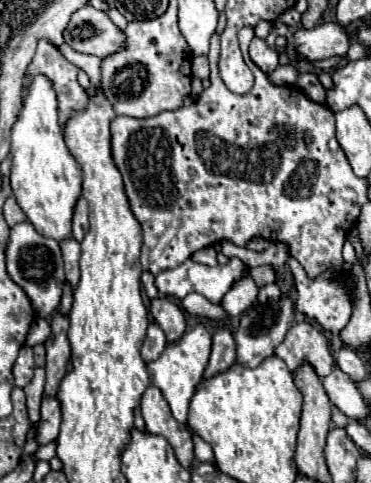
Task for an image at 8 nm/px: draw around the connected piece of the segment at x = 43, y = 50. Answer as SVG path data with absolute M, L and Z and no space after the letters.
M41 39L41 41L37 41L37 51L33 55L33 61L25 71L23 93L25 93L25 85L29 85L29 77L33 77L33 73L41 73L41 75L49 77L49 81L57 93L61 131L65 131L65 121L69 121L69 113L77 113L77 109L85 109L85 105L89 105L87 91L77 83L79 67L75 67L71 61L67 61L55 45Z

